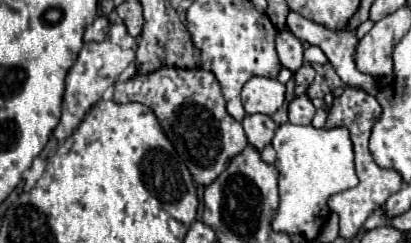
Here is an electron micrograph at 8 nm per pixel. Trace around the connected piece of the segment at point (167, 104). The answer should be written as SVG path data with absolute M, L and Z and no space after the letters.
M161 67L147 75L135 75L125 81L119 79L113 85L113 101L137 101L151 107L193 179L205 187L211 185L227 169L231 159L249 145L241 123L225 109L225 99L215 75L203 69Z

